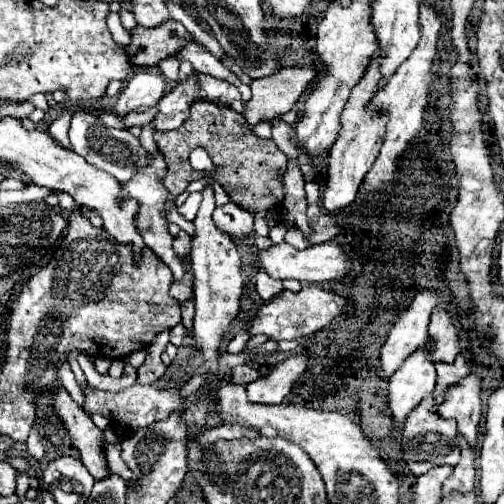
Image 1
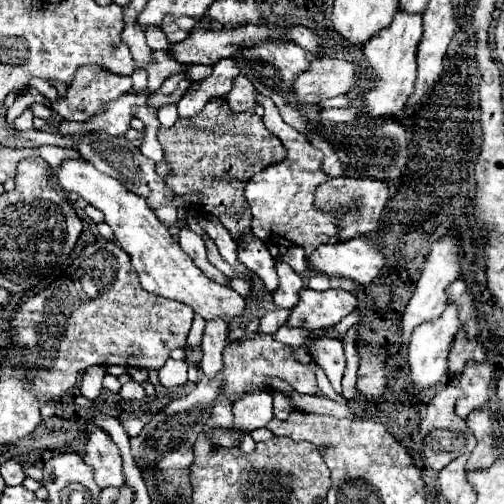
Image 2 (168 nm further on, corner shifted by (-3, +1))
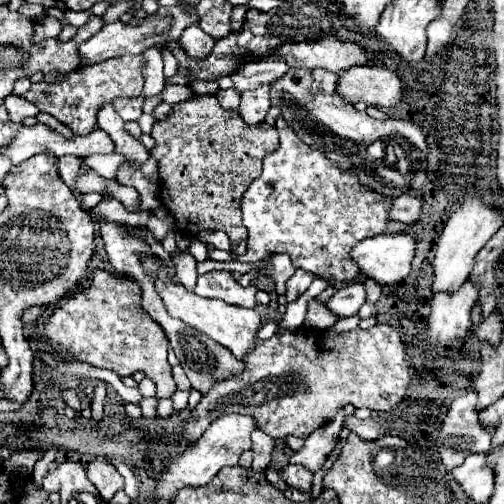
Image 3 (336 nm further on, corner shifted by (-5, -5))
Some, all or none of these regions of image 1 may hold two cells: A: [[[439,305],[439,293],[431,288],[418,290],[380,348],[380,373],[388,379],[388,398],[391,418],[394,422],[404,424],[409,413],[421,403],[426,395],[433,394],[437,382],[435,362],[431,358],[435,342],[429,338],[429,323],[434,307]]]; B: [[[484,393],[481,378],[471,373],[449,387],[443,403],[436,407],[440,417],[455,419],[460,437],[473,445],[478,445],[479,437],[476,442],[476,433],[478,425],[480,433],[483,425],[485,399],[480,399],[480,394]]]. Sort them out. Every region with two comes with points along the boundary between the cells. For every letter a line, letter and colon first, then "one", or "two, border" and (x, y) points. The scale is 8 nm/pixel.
A: two, border (429, 338), (410, 354), (388, 379)
B: one

